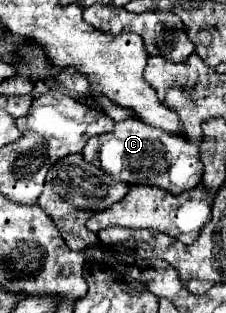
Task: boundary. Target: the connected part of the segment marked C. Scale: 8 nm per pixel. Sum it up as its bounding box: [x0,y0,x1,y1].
[82,119,204,195]

